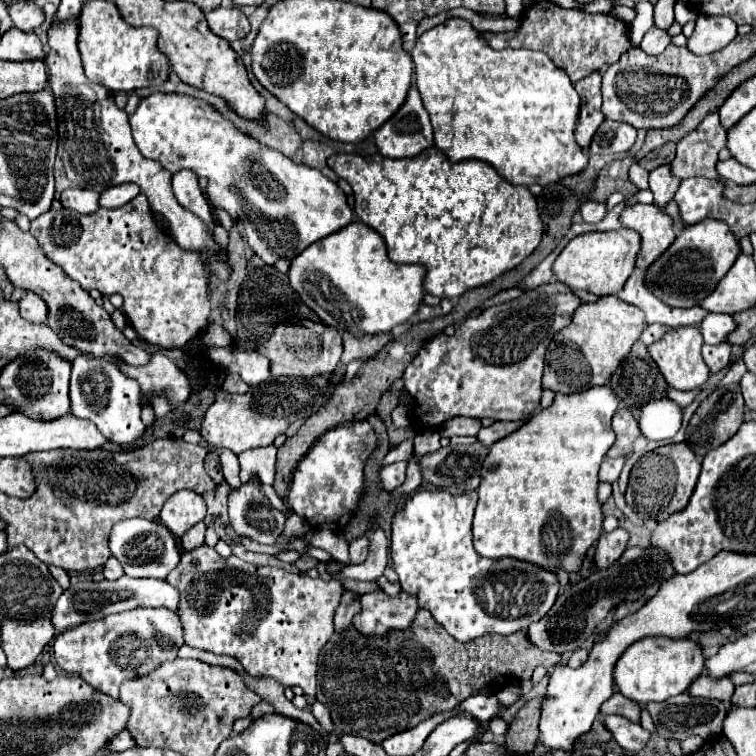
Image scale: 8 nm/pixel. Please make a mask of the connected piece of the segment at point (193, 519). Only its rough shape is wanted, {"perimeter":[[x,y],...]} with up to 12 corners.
{"perimeter":[[178,491],[164,503],[160,521],[182,537],[206,515],[198,493]]}

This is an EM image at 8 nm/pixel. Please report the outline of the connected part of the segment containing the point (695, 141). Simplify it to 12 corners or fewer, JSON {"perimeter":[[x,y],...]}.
{"perimeter":[[716,113],[704,117],[676,145],[674,177],[706,177],[716,171],[726,129]]}

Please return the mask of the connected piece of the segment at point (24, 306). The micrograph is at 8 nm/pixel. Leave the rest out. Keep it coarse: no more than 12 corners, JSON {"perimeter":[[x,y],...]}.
{"perimeter":[[36,295],[20,299],[20,315],[32,323],[46,323],[48,305]]}

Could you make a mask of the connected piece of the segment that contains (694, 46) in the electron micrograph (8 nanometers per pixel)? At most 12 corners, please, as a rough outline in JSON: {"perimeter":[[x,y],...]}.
{"perimeter":[[700,15],[688,49],[708,55],[736,37],[730,17]]}

